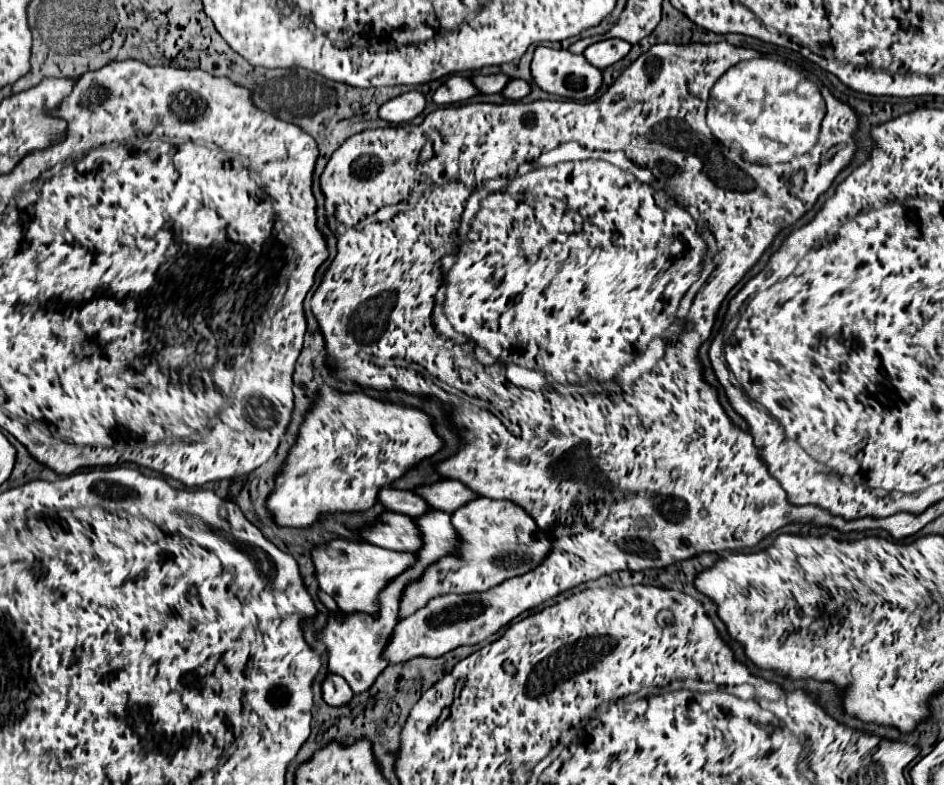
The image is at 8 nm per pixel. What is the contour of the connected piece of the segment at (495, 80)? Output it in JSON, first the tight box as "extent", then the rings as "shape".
{"extent":[472,74,510,94],"shape":[[[494,74],[494,76],[472,76],[472,82],[476,84],[478,92],[482,92],[482,94],[498,94],[498,92],[506,86],[508,80],[510,80],[510,78],[504,76],[504,74]]]}

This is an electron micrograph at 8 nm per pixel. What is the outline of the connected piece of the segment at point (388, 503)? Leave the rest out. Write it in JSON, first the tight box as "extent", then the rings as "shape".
{"extent":[378,486,430,516],"shape":[[[392,486],[382,488],[382,490],[378,492],[378,502],[380,502],[386,510],[400,512],[400,514],[408,514],[408,516],[420,516],[420,514],[424,514],[424,512],[430,510],[430,506],[428,506],[420,496],[416,496],[414,492],[396,490],[396,488],[392,488]]]}

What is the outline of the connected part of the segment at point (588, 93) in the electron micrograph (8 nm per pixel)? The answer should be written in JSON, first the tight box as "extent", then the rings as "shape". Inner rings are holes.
{"extent":[530,46,602,100],"shape":[[[538,46],[534,50],[530,70],[532,70],[534,84],[538,88],[542,88],[548,94],[562,96],[562,98],[572,98],[572,100],[592,98],[602,84],[602,72],[598,68],[594,68],[592,64],[588,64],[588,60],[584,56],[576,56],[568,50],[554,50],[554,48]]]}

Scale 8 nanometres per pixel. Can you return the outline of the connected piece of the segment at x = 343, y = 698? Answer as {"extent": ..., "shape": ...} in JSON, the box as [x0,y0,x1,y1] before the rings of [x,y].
{"extent":[322,674,354,706],"shape":[[[328,674],[322,682],[322,696],[330,706],[340,706],[340,704],[348,704],[354,692],[348,688],[348,682],[342,676]]]}

